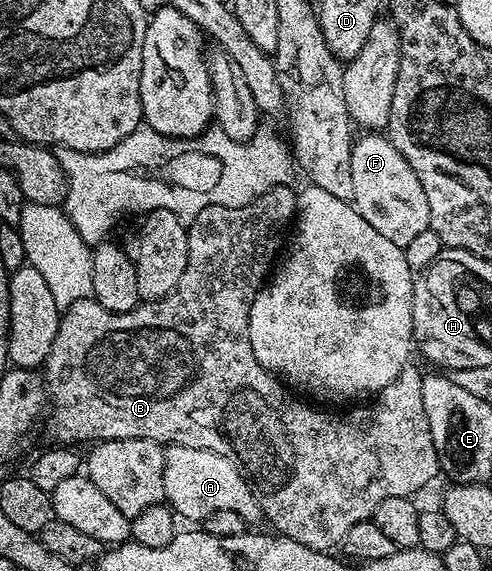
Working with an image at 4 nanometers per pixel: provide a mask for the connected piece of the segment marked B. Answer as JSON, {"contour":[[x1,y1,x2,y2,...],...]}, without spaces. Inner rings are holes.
{"contour":[[278,185,269,191,265,191,257,199,253,199,249,204,241,207,221,207,220,205,210,205,205,207,198,215,197,219,189,222,187,231,187,262,185,263,185,275,181,275,181,279,177,283,177,287,169,295,165,295,156,301,145,301,135,306,133,311,128,313,110,313,105,311,105,307,101,307,101,303,97,303,91,297,81,299,77,303,73,303,69,308,62,310,59,326,56,329,56,337,49,347,48,355,41,364,41,376,45,382,45,393,55,406,50,406,49,417,51,413,51,433,56,437,56,442,59,443,75,443,71,441,87,441,101,442,112,441,113,439,129,439,130,437,147,437,150,441,158,441,160,445,166,447,168,445,180,445,181,447,197,447,205,451,217,451,217,455,225,455,225,459,229,459,229,463,233,463,233,467,237,467,237,471,241,471,241,475,251,485,252,491,255,493,255,498,259,500,259,507,264,518,268,517,271,520,270,528,276,534,293,539,297,543,305,543,305,547,310,549,321,549,324,551,335,551,340,548,345,539,345,535,349,531,349,527,353,527,353,523,361,523,362,521,370,521,375,516,377,511,377,503,381,503,385,499,393,499,394,497,410,497,416,496,415,492,418,489,423,489,435,476,440,476,441,470,439,468,439,460,437,459,437,447,433,447,433,435,429,431,429,415,425,415,425,399,421,396,421,387,423,386,423,379,425,376,424,370,421,371,415,366,415,363,409,363,397,375,397,379,393,379,393,383,389,383,389,387,385,387,381,392,374,394,366,403,355,403,350,406,348,413,326,413,323,409,314,409,311,405,306,405,303,401,298,401,295,397,290,397,288,386,276,374,268,373,265,367,261,367,261,363,257,363,257,355,253,355,253,343,249,343,249,307,253,303,253,299,263,288,265,282,268,280,269,274,272,272,271,264,280,256,279,244,283,241,283,232,288,232,289,226,294,222,297,214,295,211,295,199,297,193,290,185]]}

